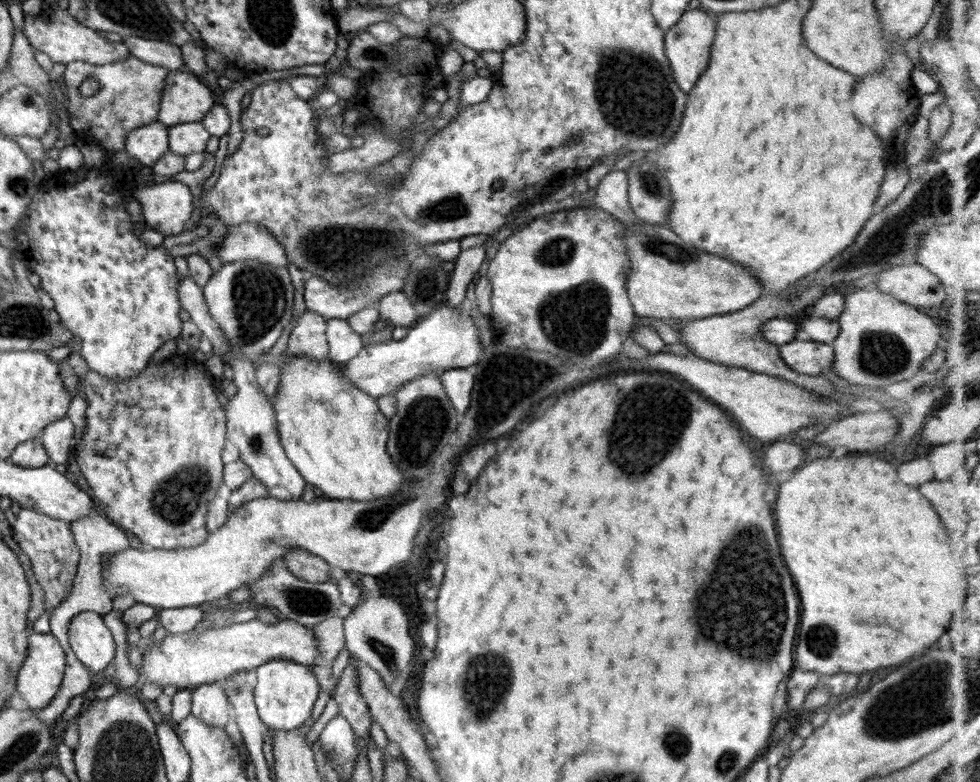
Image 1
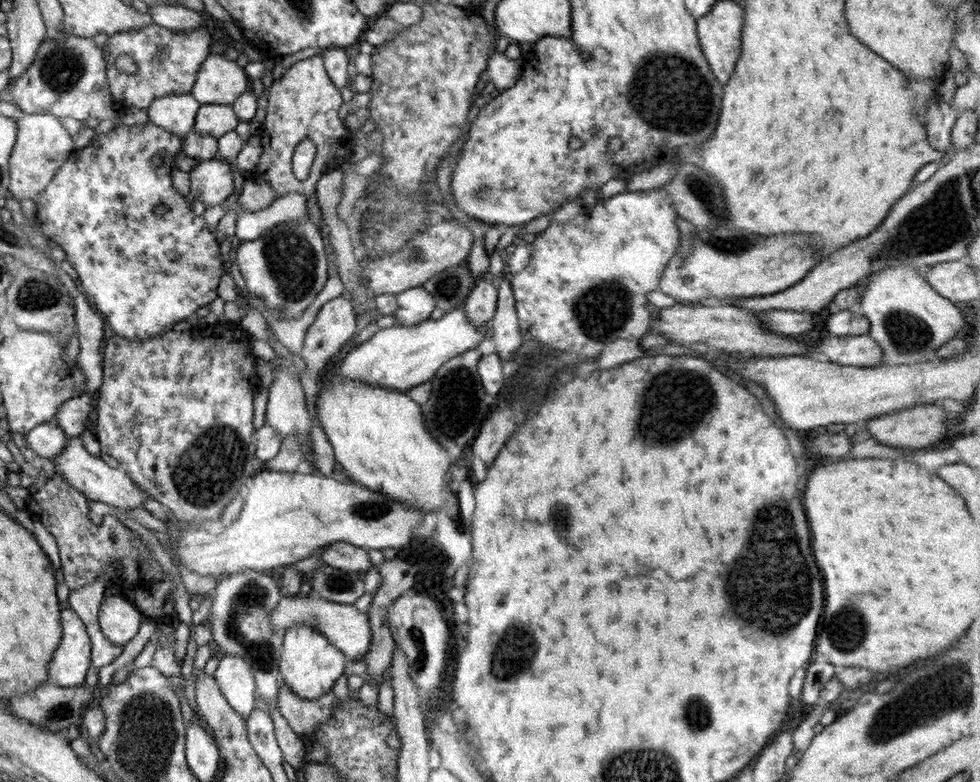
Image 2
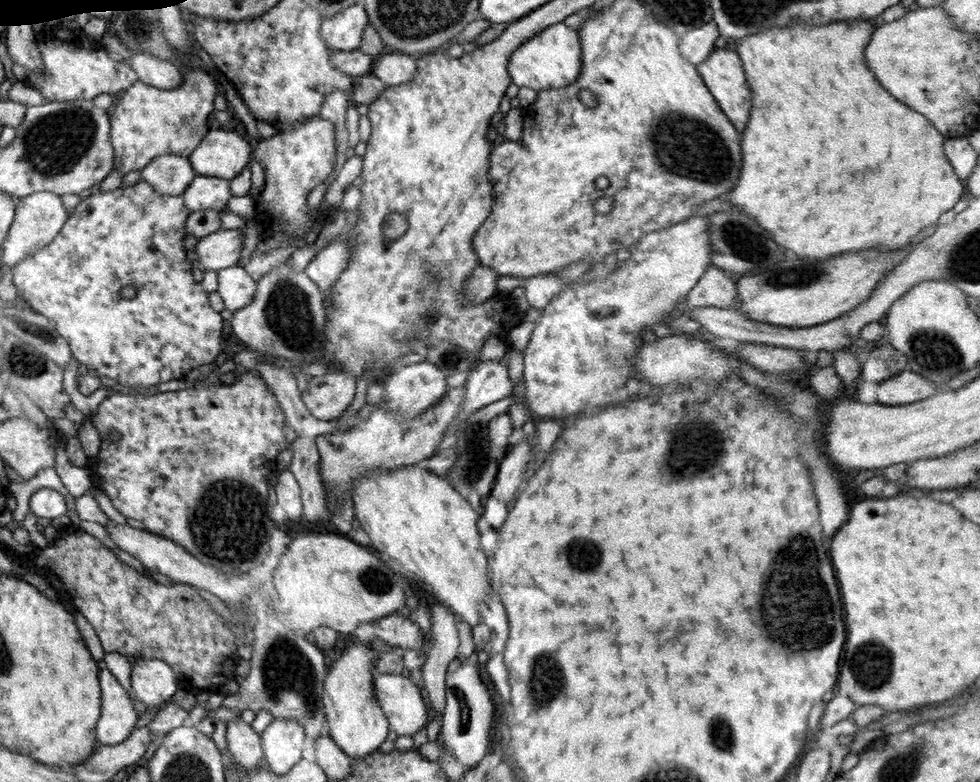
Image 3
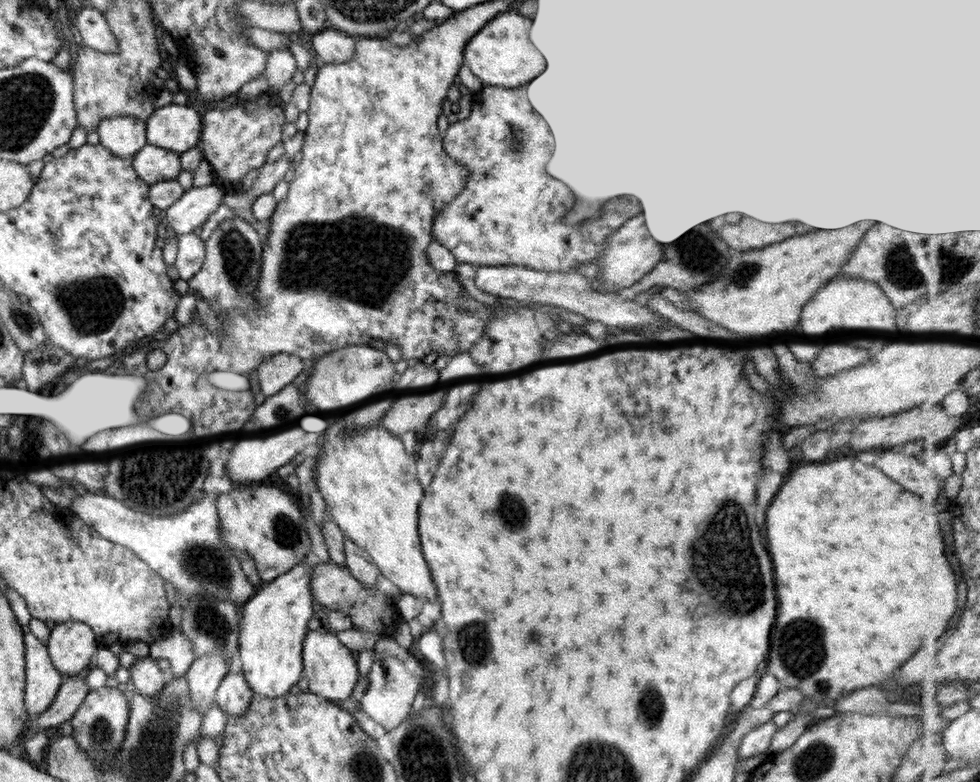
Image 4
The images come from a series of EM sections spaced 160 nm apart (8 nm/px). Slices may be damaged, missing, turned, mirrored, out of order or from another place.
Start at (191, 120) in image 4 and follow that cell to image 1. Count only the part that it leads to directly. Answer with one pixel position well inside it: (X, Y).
(187, 99)

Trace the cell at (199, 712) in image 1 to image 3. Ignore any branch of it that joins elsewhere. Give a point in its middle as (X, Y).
(285, 742)

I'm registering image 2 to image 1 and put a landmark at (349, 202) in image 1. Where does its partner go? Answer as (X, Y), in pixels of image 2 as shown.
(377, 182)

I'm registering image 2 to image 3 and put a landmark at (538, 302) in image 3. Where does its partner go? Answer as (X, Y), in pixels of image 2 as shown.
(531, 254)

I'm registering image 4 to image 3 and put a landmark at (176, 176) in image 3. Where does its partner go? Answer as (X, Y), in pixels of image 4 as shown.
(128, 145)

